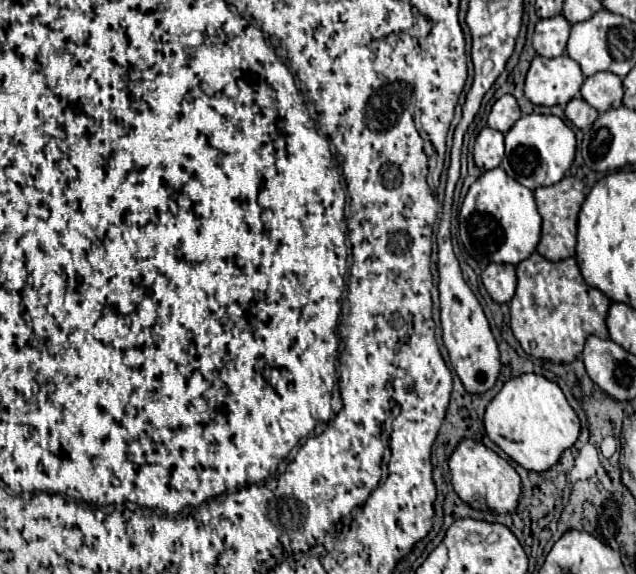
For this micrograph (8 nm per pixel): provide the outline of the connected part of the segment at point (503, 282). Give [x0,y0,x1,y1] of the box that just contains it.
[483,265,515,303]

